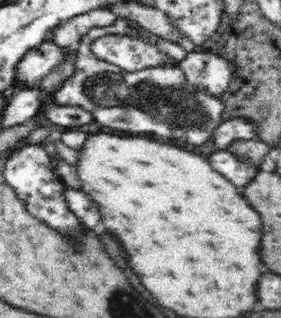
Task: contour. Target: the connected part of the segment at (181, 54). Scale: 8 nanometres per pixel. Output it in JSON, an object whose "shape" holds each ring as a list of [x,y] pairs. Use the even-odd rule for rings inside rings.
{"shape":[[[118,18],[111,26],[89,30],[80,38],[77,50],[78,58],[73,75],[61,82],[61,87],[50,94],[47,104],[49,107],[78,106],[89,112],[97,124],[117,132],[133,132],[143,136],[151,134],[155,138],[167,140],[187,138],[187,142],[195,146],[210,146],[215,130],[224,121],[226,106],[219,95],[201,91],[186,81],[180,65],[189,53],[179,43],[153,34],[135,21]],[[111,34],[139,38],[157,48],[157,51],[163,52],[169,59],[165,68],[149,67],[127,72],[119,66],[100,60],[91,49],[93,41]]]}

